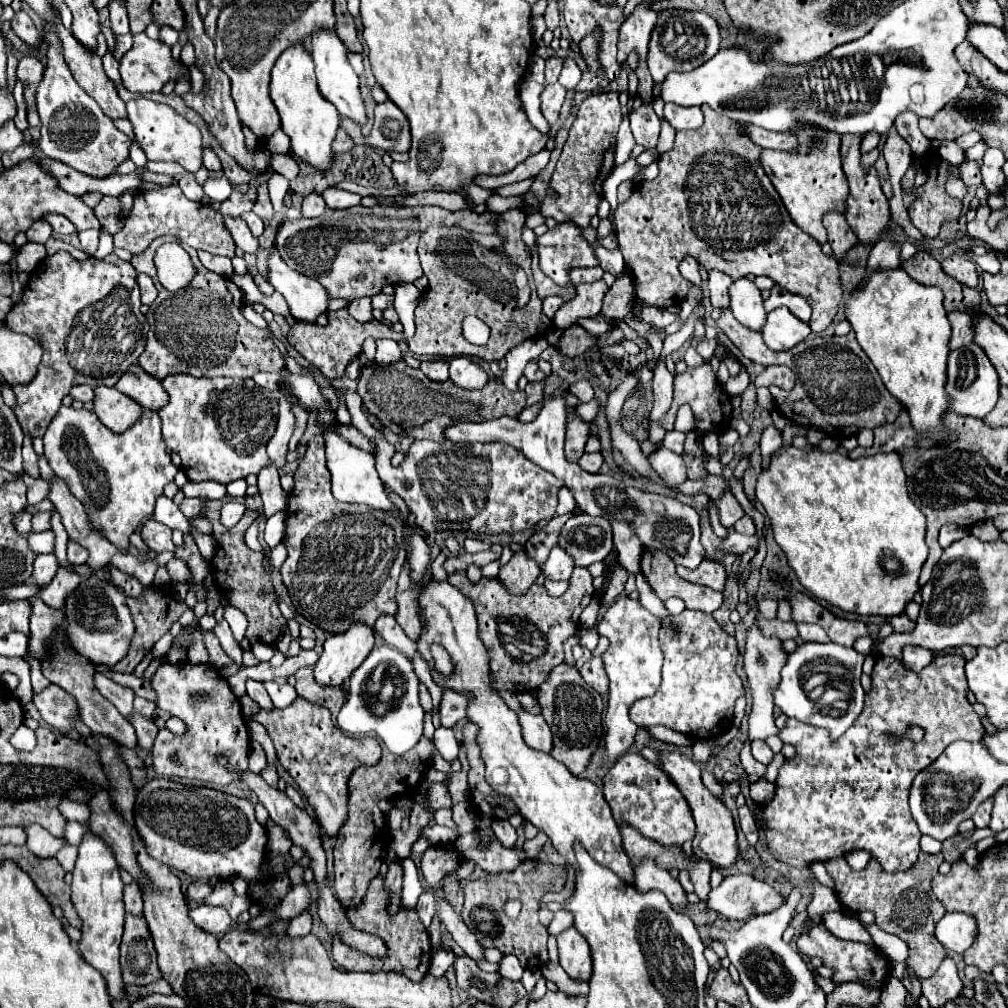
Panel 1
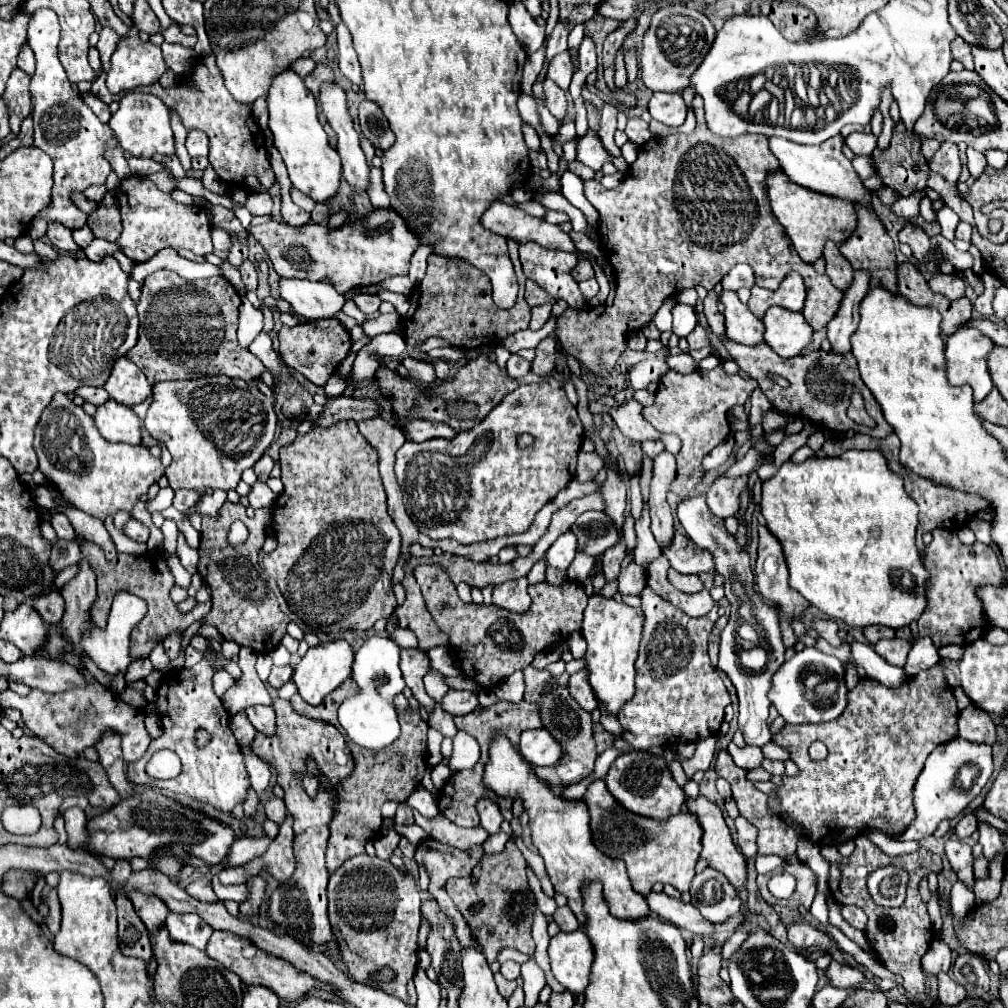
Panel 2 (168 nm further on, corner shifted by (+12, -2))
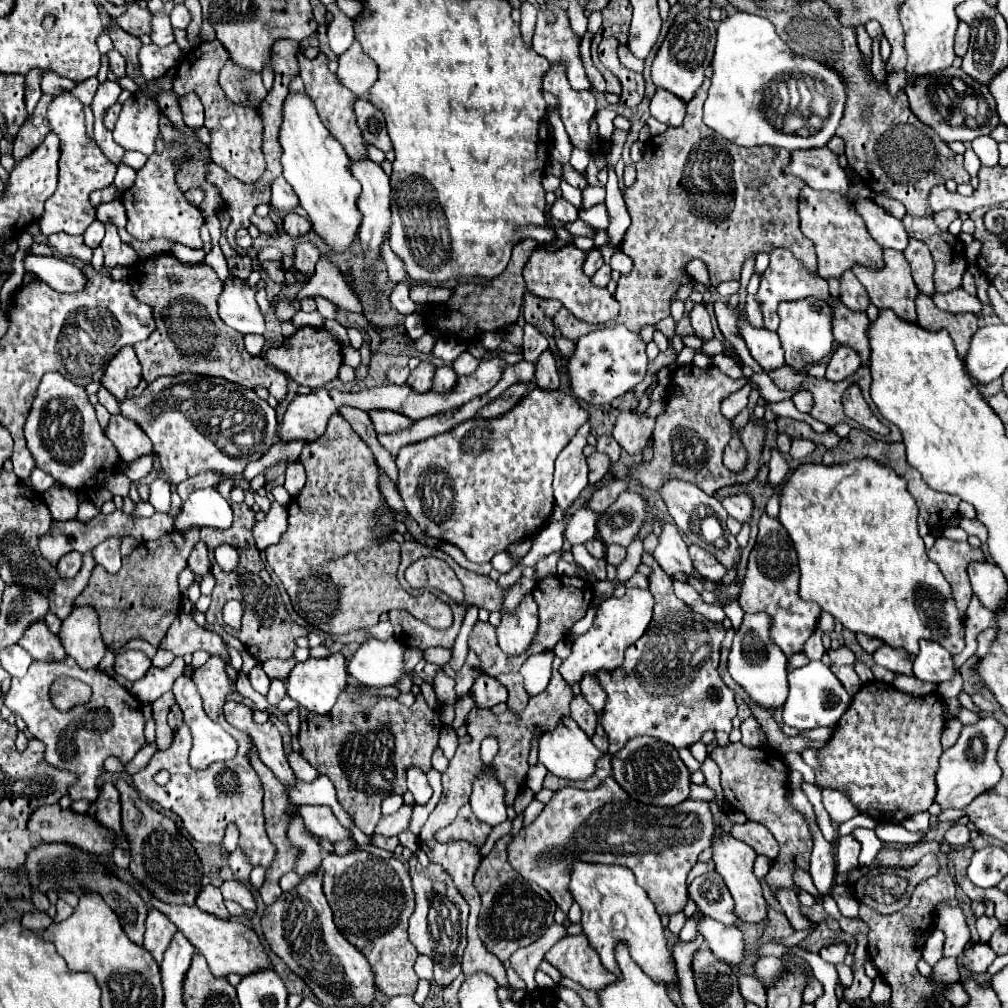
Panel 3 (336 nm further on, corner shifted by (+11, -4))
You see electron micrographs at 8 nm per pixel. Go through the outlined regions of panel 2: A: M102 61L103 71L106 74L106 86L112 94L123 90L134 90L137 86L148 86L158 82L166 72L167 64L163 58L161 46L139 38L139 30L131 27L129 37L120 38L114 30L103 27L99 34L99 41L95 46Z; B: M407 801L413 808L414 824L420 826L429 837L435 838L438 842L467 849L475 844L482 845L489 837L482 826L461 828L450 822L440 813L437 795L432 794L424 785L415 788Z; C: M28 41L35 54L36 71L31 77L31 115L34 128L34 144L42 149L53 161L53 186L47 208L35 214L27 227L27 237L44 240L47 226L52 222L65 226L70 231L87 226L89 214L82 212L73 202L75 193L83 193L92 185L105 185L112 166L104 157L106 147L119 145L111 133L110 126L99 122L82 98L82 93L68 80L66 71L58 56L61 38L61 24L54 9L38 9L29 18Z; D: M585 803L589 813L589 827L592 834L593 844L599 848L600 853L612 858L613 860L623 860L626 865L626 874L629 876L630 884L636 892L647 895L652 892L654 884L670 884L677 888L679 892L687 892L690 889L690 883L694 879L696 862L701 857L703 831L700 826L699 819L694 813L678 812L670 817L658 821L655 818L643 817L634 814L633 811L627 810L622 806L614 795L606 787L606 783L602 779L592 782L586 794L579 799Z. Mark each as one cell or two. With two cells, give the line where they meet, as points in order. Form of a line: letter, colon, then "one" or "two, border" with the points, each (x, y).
A: two, border (120, 38), (110, 57), (110, 69), (106, 74)
B: two, border (413, 808), (424, 816), (439, 813)
C: one
D: one

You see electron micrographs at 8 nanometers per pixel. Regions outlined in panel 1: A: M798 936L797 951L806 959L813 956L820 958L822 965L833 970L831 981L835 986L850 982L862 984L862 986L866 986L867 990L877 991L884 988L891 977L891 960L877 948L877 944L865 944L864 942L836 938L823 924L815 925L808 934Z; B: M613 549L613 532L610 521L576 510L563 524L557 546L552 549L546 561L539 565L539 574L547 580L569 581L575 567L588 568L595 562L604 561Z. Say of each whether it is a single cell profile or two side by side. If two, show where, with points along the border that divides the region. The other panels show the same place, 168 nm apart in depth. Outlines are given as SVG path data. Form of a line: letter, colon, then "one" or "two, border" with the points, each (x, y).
A: one
B: two, border (557, 545), (566, 552), (575, 566)

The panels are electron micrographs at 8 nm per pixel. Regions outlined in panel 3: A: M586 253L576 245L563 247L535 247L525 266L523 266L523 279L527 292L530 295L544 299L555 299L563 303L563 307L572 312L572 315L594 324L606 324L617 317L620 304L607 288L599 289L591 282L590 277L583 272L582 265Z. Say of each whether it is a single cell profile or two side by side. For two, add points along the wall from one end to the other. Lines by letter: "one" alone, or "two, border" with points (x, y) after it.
A: one

